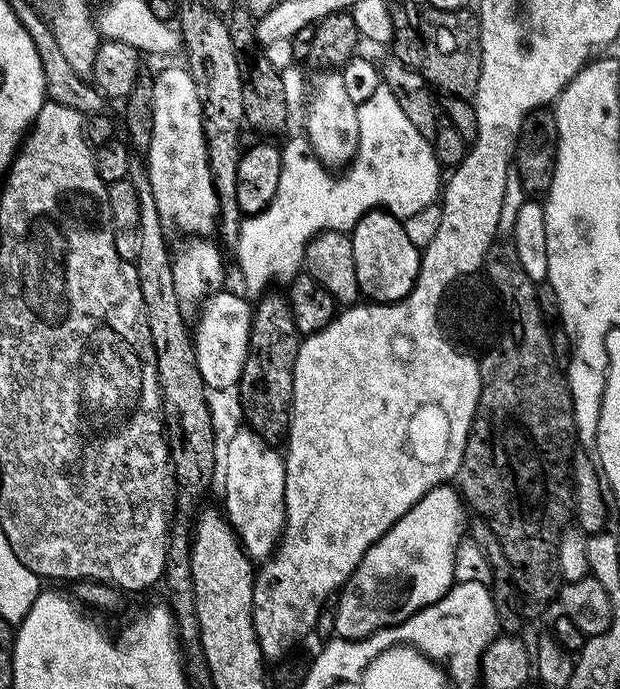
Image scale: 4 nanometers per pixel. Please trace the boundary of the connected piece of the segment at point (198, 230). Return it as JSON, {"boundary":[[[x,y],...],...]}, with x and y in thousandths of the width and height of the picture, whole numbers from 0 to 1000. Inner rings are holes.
{"boundary":[[[302,97],[265,99],[250,106],[247,205],[235,225],[239,263],[260,315],[285,325],[310,345],[335,345],[350,335],[355,289],[339,250],[329,205],[329,167],[316,120]]]}

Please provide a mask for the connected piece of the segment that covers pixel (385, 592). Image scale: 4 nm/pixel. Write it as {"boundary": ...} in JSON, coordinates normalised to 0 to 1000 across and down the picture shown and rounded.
{"boundary":[[[711,705],[694,711],[660,743],[648,746],[648,752],[590,798],[584,816],[577,816],[565,840],[548,855],[540,872],[540,922],[552,927],[589,927],[606,916],[648,904],[671,887],[713,869],[732,849],[732,804],[752,772],[748,743],[752,733],[740,713],[729,705]]]}

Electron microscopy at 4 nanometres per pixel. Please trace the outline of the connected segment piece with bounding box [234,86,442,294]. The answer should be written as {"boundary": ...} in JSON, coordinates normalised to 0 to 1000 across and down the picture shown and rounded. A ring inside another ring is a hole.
{"boundary":[[[616,125],[603,131],[603,136],[597,136],[597,142],[590,142],[590,148],[576,155],[574,164],[581,205],[574,228],[560,247],[547,253],[531,248],[503,219],[495,196],[484,194],[465,210],[456,210],[455,258],[448,258],[448,282],[442,282],[442,293],[435,293],[435,299],[429,299],[429,305],[416,312],[389,318],[387,340],[377,356],[381,383],[387,388],[387,401],[395,415],[411,427],[431,425],[444,414],[439,412],[444,406],[468,409],[476,401],[485,399],[490,360],[515,337],[545,334],[566,338],[577,321],[597,306],[618,305],[631,313],[650,316],[674,311],[674,305],[687,305],[687,299],[705,295],[713,279],[713,244],[703,235],[698,210],[681,194],[674,194],[629,129]]]}

